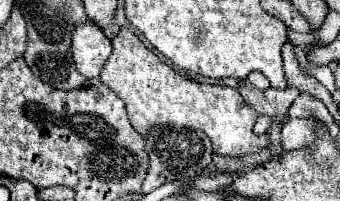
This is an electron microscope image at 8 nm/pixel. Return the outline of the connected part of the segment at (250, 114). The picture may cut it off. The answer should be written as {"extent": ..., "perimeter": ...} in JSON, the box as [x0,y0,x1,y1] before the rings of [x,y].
{"extent":[100,28,268,156],"perimeter":[[[120,28],[112,38],[112,54],[104,62],[100,80],[118,98],[124,100],[130,124],[146,136],[152,126],[180,126],[202,130],[212,142],[218,156],[246,156],[268,144],[268,136],[256,136],[252,132],[258,112],[254,112],[240,96],[236,88],[200,84],[184,74],[178,74],[154,52],[150,52],[142,40],[130,30]]]}

